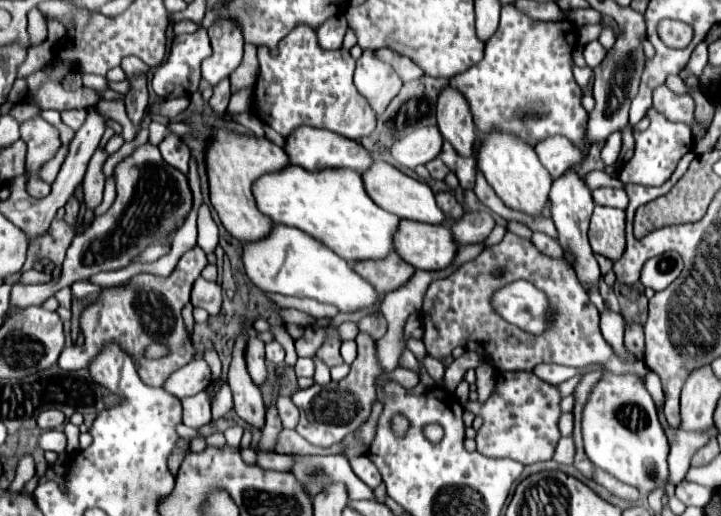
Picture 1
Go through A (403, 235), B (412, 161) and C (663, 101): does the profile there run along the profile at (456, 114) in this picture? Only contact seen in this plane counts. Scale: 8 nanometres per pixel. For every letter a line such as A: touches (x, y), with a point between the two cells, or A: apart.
A: apart
B: touches (440, 132)
C: apart

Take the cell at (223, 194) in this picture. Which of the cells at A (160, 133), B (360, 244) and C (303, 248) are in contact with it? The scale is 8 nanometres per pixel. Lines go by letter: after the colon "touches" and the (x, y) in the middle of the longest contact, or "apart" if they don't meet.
A: apart
B: touches (255, 195)
C: touches (262, 240)

